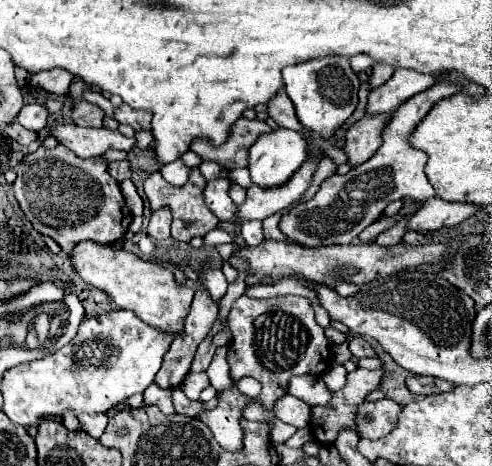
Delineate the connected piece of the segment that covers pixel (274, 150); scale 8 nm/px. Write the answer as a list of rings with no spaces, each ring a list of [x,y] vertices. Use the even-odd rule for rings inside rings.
[[[278,128],[268,134],[262,134],[248,150],[248,170],[252,176],[252,184],[258,184],[262,188],[274,188],[284,184],[306,160],[306,140],[294,130]]]

